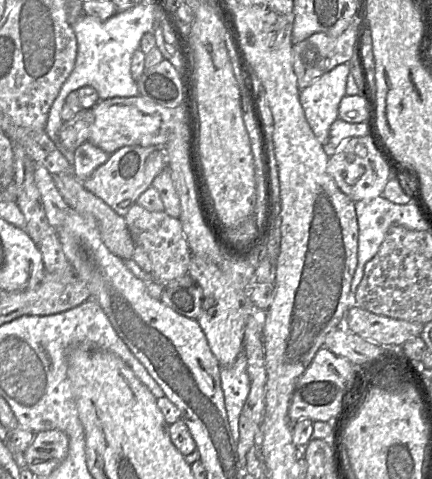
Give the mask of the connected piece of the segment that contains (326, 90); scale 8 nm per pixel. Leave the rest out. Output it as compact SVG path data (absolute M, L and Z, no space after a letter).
M349 62L337 65L300 90L299 101L306 120L322 145L327 142L332 123L339 118L338 108L346 95L349 73Z

